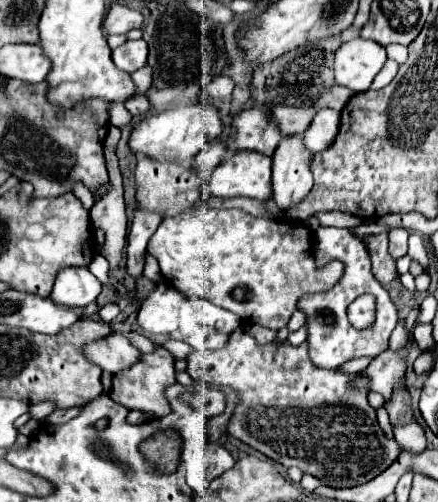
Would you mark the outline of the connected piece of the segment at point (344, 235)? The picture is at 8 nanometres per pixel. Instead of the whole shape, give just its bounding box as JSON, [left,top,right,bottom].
[297,227,397,369]

